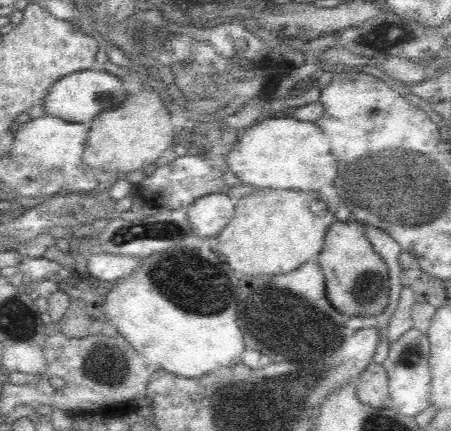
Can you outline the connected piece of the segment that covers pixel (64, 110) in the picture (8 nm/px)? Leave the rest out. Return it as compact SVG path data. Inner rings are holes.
M101 67L89 68L62 77L52 89L49 89L42 105L45 113L51 116L78 124L87 124L97 114L121 107L121 103L125 103L128 95L132 93L132 88L127 80L120 79L104 69L101 71Z

